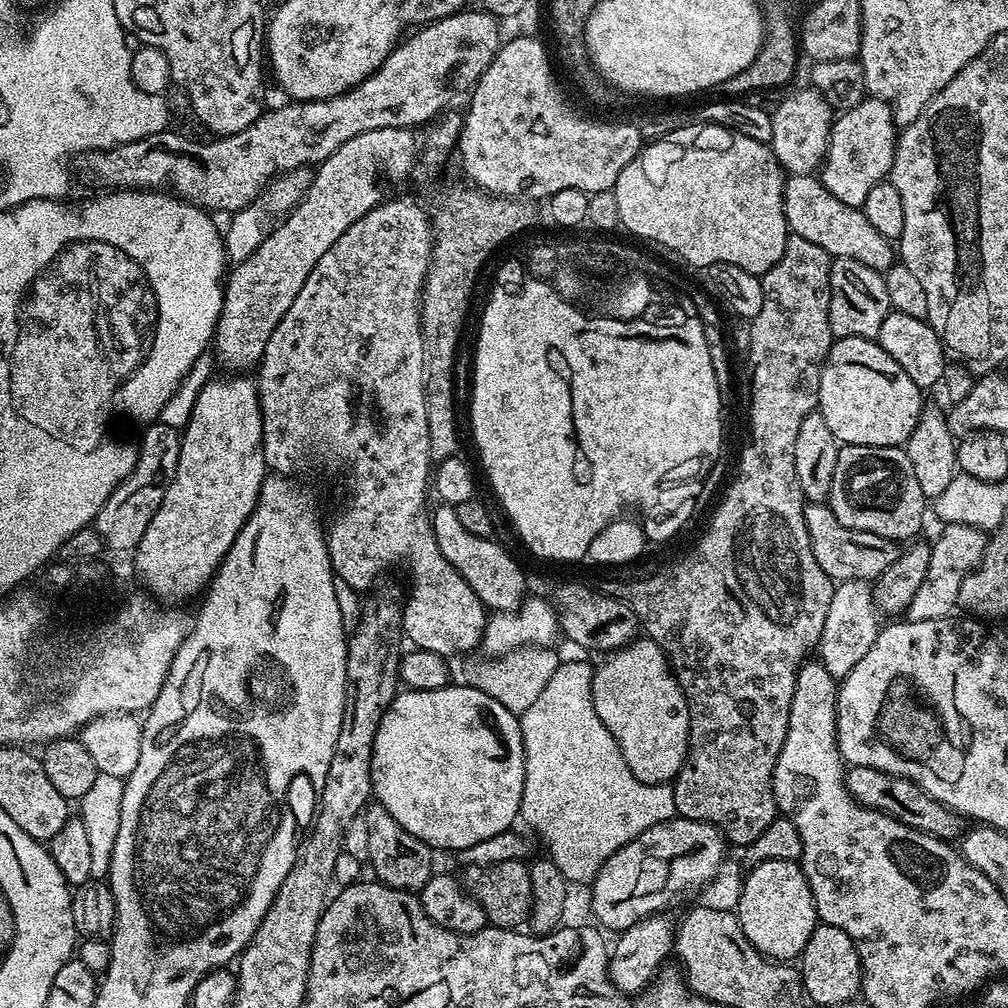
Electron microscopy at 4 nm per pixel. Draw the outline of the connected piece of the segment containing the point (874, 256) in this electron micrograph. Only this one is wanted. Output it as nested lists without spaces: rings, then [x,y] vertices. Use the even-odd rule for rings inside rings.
[[[789,175],[785,179],[783,212],[793,235],[820,246],[835,259],[852,258],[879,272],[887,271],[895,263],[896,250],[893,243],[874,229],[863,209],[840,202],[815,175]]]

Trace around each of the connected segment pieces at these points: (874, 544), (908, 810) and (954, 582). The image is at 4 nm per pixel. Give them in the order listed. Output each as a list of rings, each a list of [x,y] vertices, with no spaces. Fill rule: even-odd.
[[[805,503],[804,521],[810,534],[810,546],[814,550],[814,558],[818,558],[818,566],[822,566],[824,573],[834,582],[875,581],[898,555],[897,541],[887,540],[878,534],[866,534],[862,530],[850,530],[850,526],[842,526],[842,522],[834,518],[832,509],[827,503]]]
[[[851,766],[845,771],[844,784],[850,795],[868,808],[884,812],[898,822],[910,826],[914,830],[929,832],[940,840],[955,841],[965,831],[965,817],[944,804],[939,804],[934,797],[926,794],[915,784],[901,776],[886,774],[882,770],[874,770],[870,766]]]
[[[949,524],[943,530],[945,532],[937,540],[931,541],[928,578],[925,584],[918,586],[918,594],[914,594],[914,600],[908,604],[906,616],[909,620],[945,619],[951,613],[948,611],[957,607],[961,582],[980,565],[981,551],[986,541],[983,531],[958,524]]]

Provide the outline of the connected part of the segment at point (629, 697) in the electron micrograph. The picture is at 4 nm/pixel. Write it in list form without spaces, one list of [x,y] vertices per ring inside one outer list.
[[[637,638],[623,648],[607,653],[601,660],[604,661],[595,665],[592,674],[594,710],[598,710],[602,726],[606,726],[610,734],[614,734],[614,742],[618,742],[622,758],[626,758],[630,774],[647,784],[666,784],[675,780],[688,753],[690,710],[686,694],[677,682],[676,673],[672,671],[664,651],[652,640]]]

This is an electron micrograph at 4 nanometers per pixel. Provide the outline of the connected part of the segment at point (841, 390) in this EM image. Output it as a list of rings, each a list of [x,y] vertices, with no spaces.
[[[841,336],[833,343],[820,372],[818,411],[841,444],[894,448],[907,445],[920,417],[920,396],[922,389],[879,342]]]

